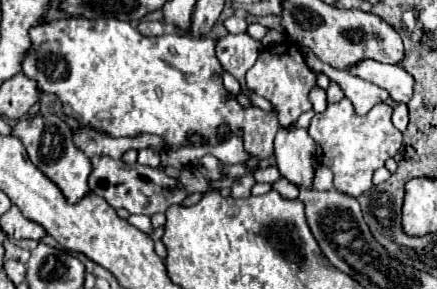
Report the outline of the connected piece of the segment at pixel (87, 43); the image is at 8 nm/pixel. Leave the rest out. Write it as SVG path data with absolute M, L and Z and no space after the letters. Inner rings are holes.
M63 18L63 20L53 20L53 22L43 22L43 24L37 24L33 28L29 28L29 38L31 38L31 48L29 52L25 54L23 58L23 74L33 78L39 86L41 92L53 92L61 98L63 102L63 112L71 118L75 118L77 122L81 124L89 124L101 132L107 132L115 138L119 136L135 136L135 134L159 134L165 138L165 146L167 148L179 148L179 146L185 146L185 136L191 134L191 132L197 132L197 134L203 134L205 138L209 138L207 144L217 144L217 126L219 124L227 124L231 128L231 134L237 132L239 128L243 130L243 142L245 142L245 150L253 156L247 166L251 168L257 168L257 160L261 158L267 158L267 156L273 156L273 138L277 134L277 116L273 116L273 112L265 112L257 106L251 106L251 108L241 108L237 104L235 98L225 98L227 92L223 88L223 82L221 82L221 64L217 62L215 66L215 44L217 40L209 38L209 36L201 36L201 38L195 38L195 36L187 36L187 34L163 34L163 36L143 36L139 30L135 30L129 22L123 22L123 20L117 20L117 18L99 18L97 20L97 26L91 22L91 20L85 20L85 18Z

